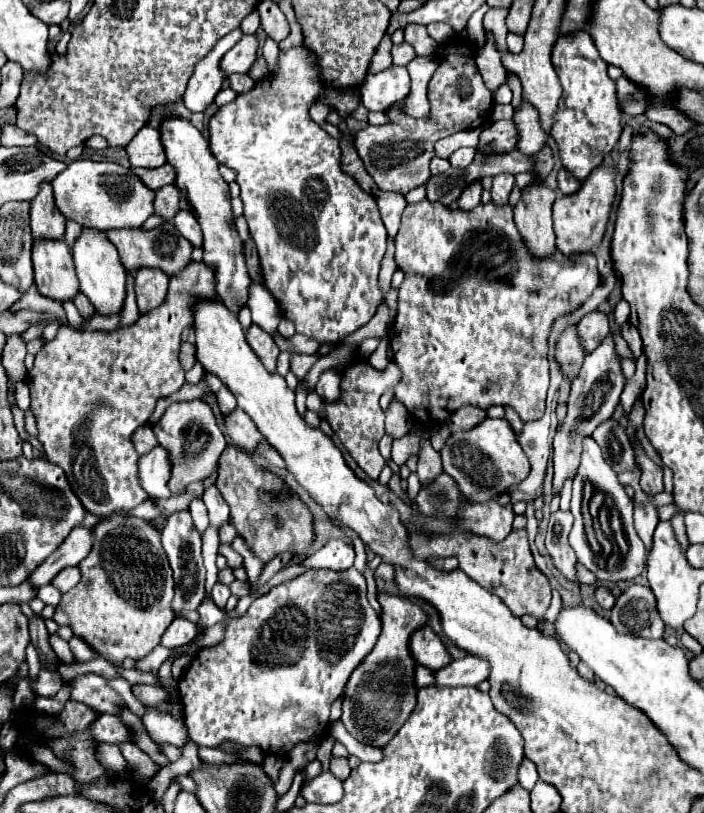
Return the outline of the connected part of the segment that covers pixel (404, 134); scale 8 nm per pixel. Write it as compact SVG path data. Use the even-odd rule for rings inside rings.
M461 52L449 54L435 70L429 82L427 96L431 104L427 118L409 116L403 110L405 100L399 100L387 108L385 112L385 116L389 118L387 124L367 126L359 130L355 136L355 148L365 164L365 170L371 174L371 178L381 190L395 190L407 194L409 190L425 184L431 178L429 162L433 158L435 142L453 132L481 128L483 118L485 120L491 118L493 110L491 90L485 86L473 56L465 56Z

